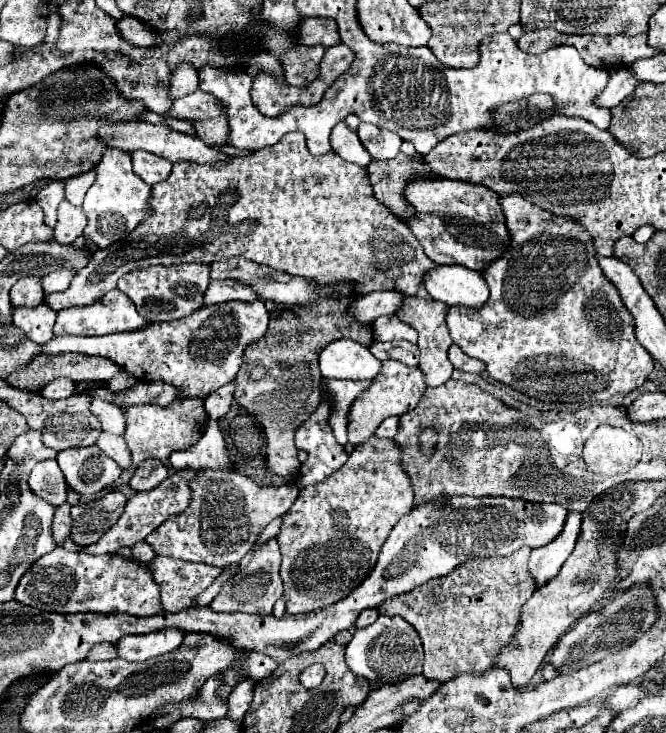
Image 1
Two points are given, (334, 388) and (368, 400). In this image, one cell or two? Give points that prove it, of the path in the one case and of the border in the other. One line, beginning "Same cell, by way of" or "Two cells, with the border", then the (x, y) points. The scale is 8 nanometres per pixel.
Two cells, with the border (348, 442), (346, 416), (349, 414), (350, 404), (370, 385), (369, 381)

